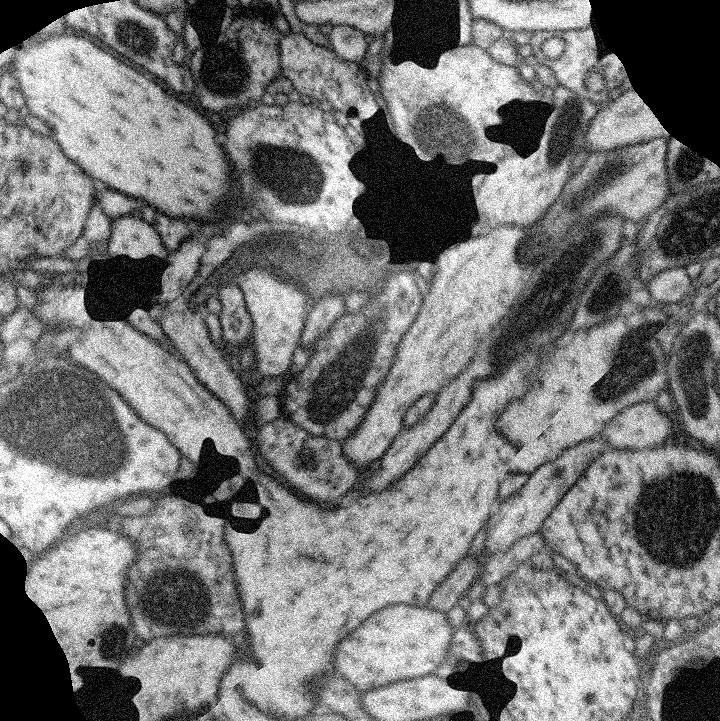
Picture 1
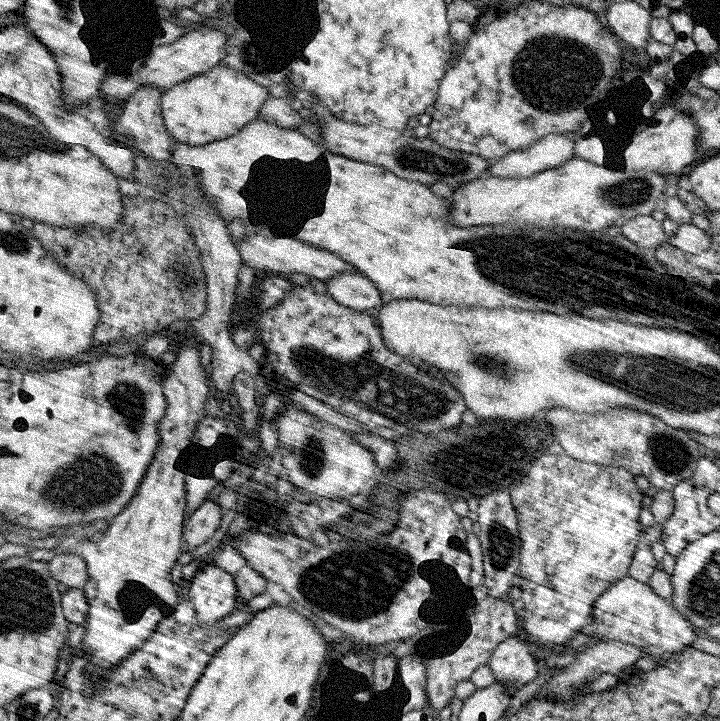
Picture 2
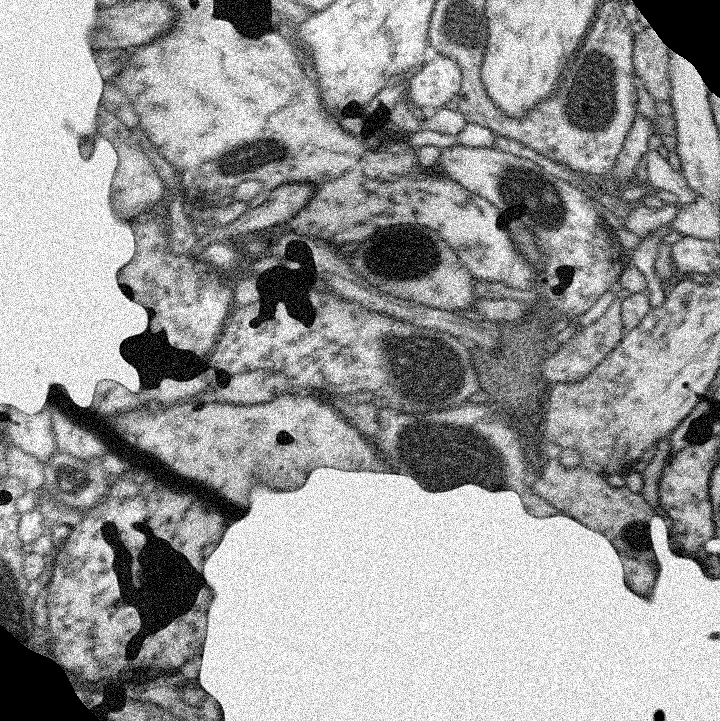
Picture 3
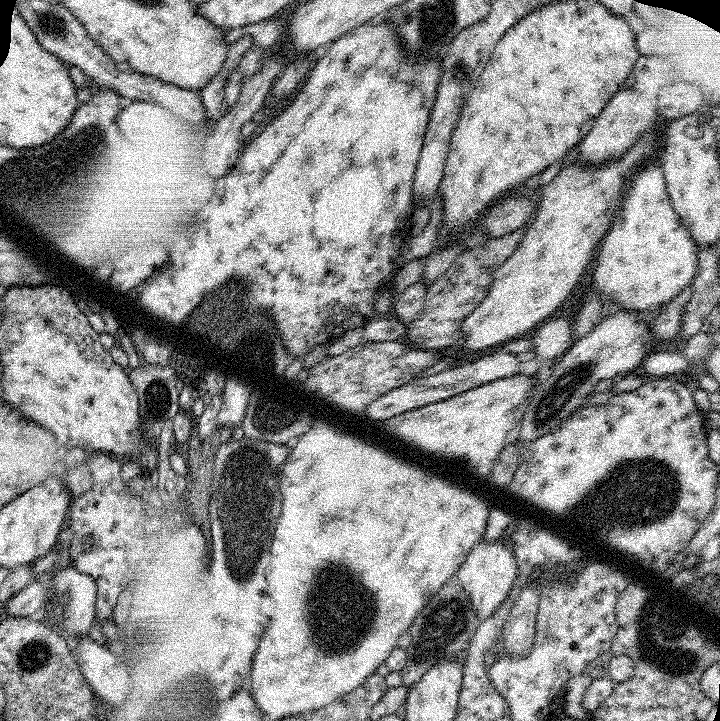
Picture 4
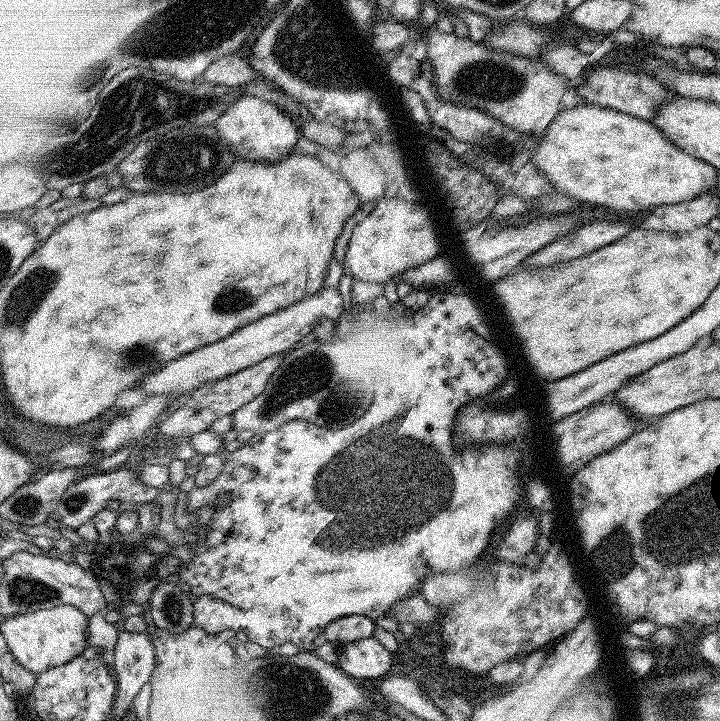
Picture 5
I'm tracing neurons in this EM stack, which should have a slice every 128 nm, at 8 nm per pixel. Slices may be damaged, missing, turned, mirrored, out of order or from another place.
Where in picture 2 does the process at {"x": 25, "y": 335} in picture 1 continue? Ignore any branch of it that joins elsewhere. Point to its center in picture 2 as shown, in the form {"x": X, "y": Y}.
{"x": 71, "y": 570}

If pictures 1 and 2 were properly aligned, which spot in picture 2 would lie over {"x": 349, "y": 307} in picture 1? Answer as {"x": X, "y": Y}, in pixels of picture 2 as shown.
{"x": 364, "y": 420}

